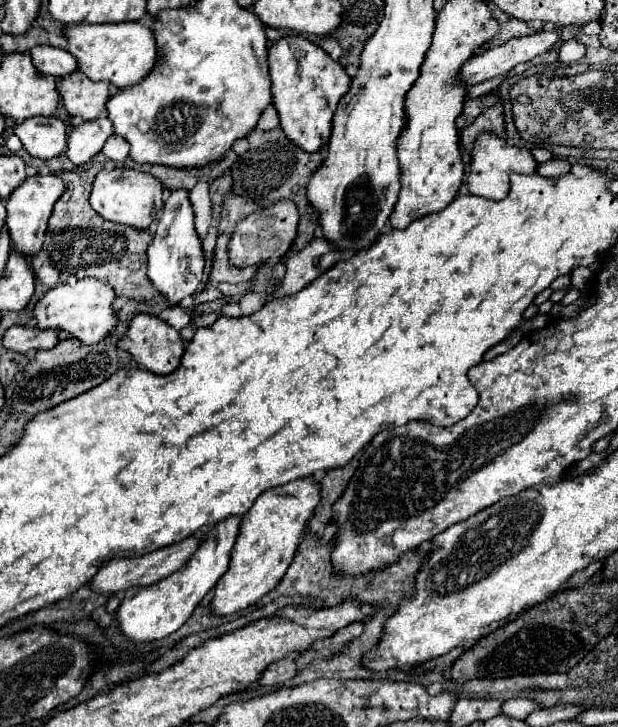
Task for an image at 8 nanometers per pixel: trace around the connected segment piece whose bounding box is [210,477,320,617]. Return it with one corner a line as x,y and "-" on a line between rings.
312,477
270,489
254,501
250,511
240,521
240,533
230,555
230,569
218,579
214,587
214,597
210,601
210,611
214,615
224,617
246,609
278,585
294,559
298,539
318,501
320,485

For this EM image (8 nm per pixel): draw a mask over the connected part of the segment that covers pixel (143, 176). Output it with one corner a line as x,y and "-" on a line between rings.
114,169
114,171
100,171
94,179
90,205
92,209
108,221
130,225
136,229
148,229
148,225
158,217
160,209
164,207
162,201
164,185
148,173
134,171
134,169

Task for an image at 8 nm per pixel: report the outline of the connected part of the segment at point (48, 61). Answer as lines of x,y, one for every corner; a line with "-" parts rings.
40,45
40,47
34,47
30,51
30,55
34,61
34,67
44,75
62,79
62,77
68,77
70,73
78,71
78,61
74,59
72,53
68,53
64,49
58,49
52,45

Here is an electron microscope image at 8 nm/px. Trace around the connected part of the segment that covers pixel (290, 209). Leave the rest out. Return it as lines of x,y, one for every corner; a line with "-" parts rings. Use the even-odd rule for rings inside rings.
288,199
278,201
268,209
260,209
256,213
248,215
244,221
240,221
236,225
236,229
232,233
232,239
230,239
230,245
228,245
232,265
248,267
248,265
268,261
272,257
280,259
292,247
292,241
296,237
296,225
298,225
298,209

